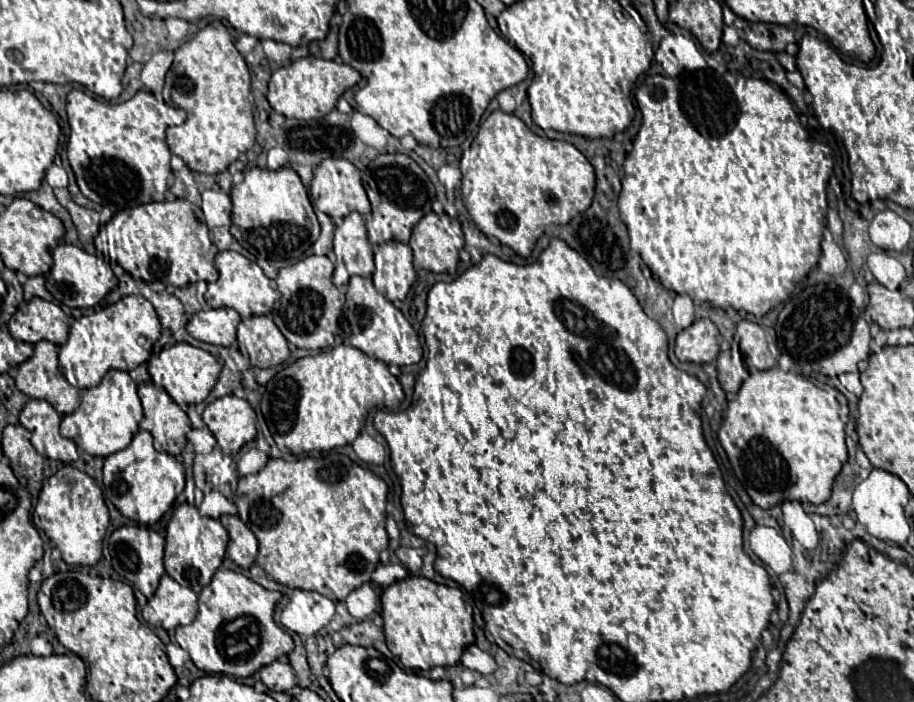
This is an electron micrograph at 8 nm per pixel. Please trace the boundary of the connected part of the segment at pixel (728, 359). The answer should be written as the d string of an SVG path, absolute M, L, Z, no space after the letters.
M738 343L732 344L733 349L730 349L730 345L724 345L718 355L718 381L724 391L736 393L740 389L740 383L749 376L749 371L744 364Z

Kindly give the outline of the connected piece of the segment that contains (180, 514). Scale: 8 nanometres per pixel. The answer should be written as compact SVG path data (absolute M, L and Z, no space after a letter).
M185 466L185 488L182 495L179 496L177 505L174 507L172 513L172 519L170 519L170 523L168 523L168 527L166 527L166 549L164 549L164 569L166 569L166 573L174 579L174 581L178 581L180 585L184 585L184 587L190 587L190 589L194 589L196 593L200 593L202 591L202 587L206 587L208 583L210 583L210 579L212 579L212 575L214 575L214 571L222 565L222 561L224 560L224 553L226 553L226 543L228 543L228 533L226 533L226 529L222 527L222 523L220 521L216 521L216 519L210 519L210 517L202 517L200 513L198 513L198 508L194 503L195 499L195 482L193 478L192 471L192 489L188 489L186 485L188 485L188 475L186 475L186 466Z

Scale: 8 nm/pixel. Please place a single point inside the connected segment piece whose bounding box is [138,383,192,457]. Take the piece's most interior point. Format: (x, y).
(168, 424)

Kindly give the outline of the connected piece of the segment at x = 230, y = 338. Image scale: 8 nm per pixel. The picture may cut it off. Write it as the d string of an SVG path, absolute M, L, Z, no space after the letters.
M220 307L220 309L206 309L198 311L188 321L188 333L204 343L228 347L236 341L236 327L240 323L240 315L234 309Z

